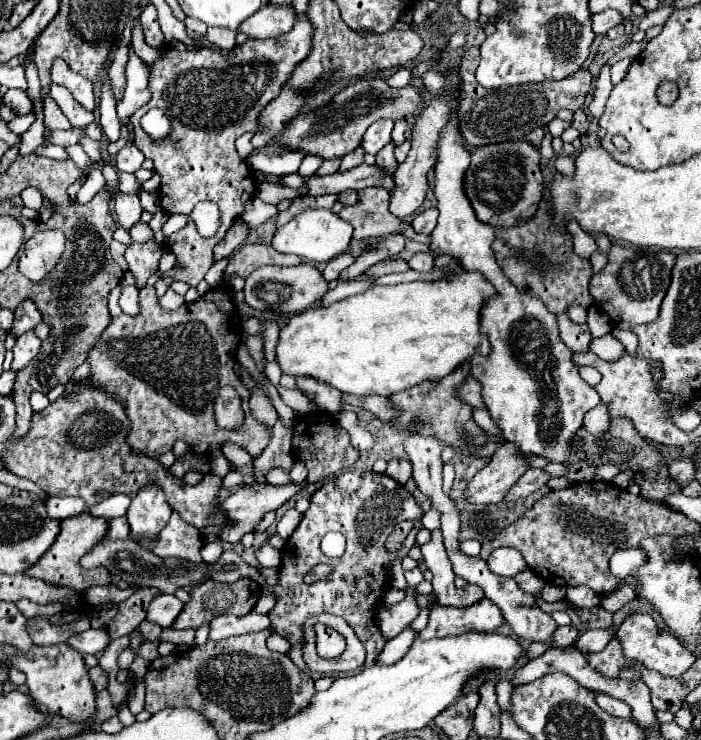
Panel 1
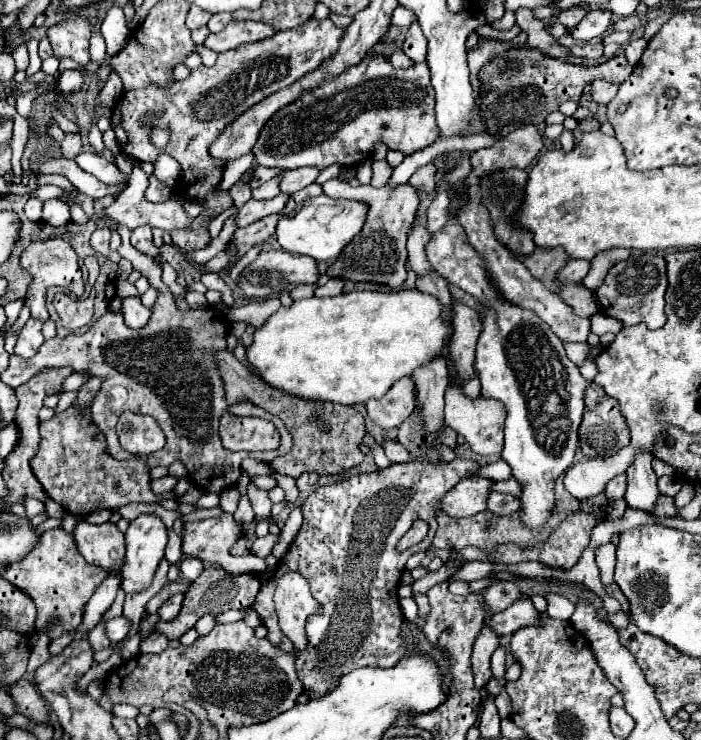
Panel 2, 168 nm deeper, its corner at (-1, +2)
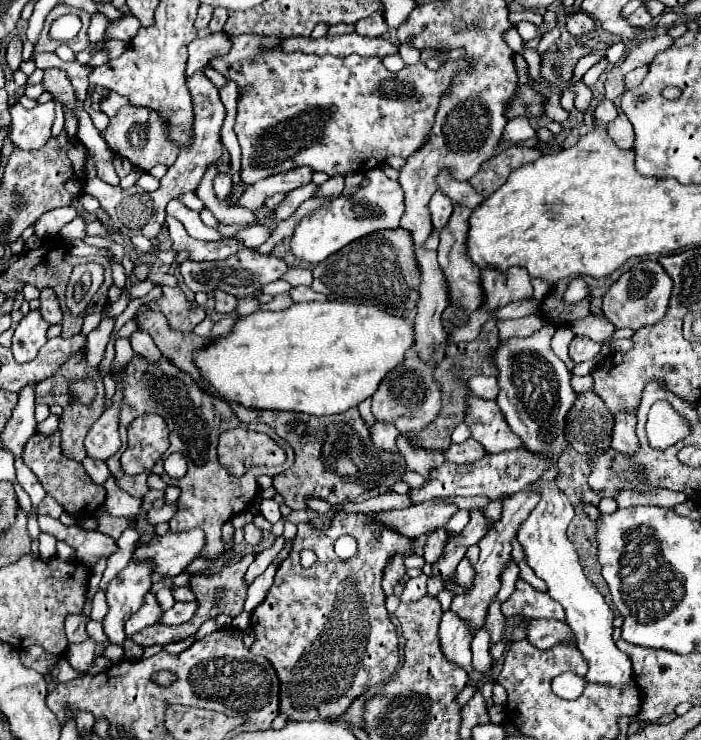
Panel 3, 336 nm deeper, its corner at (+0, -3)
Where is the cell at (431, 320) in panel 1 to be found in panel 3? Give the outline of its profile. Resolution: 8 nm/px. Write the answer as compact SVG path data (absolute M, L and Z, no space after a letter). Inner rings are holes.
M326 301L326 303L294 303L292 307L284 309L284 311L256 311L244 319L238 319L234 325L234 331L226 337L220 337L216 343L210 343L206 349L198 351L194 355L194 361L202 373L202 377L208 381L210 385L210 395L220 395L228 401L236 401L242 403L246 407L256 407L256 409L278 409L278 411L300 411L300 413L308 413L308 415L332 415L332 413L344 413L352 407L358 407L364 399L372 397L380 383L384 381L384 377L396 369L398 365L404 363L406 359L406 351L414 347L414 323L410 323L406 317L402 315L390 315L374 305L366 305L366 303L338 303L338 301Z

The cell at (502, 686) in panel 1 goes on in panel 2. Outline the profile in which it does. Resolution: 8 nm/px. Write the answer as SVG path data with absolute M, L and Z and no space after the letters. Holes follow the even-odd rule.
M499 646L491 656L491 670L495 678L505 676L505 646Z

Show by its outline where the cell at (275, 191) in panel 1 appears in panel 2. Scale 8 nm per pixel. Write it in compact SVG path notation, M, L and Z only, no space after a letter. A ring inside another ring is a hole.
M329 180L323 184L323 192L333 198L355 198L355 200L367 200L371 204L371 212L367 216L367 224L363 226L363 232L343 248L339 258L327 268L329 278L349 280L349 282L375 282L381 286L387 286L391 290L399 290L403 282L407 280L407 232L415 220L415 212L419 206L419 196L411 184L403 184L395 190L389 188L371 188L371 186L349 186L341 180Z

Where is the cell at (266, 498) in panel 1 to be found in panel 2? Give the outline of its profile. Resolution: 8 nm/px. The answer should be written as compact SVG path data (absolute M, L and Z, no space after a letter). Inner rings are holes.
M223 514L221 518L211 518L211 520L199 520L199 522L185 522L183 524L183 534L181 534L181 550L185 558L199 558L203 562L211 564L221 564L227 568L227 572L233 574L256 573L262 572L266 568L265 560L255 555L232 556L229 550L233 544L243 536L241 526L233 520L231 514Z

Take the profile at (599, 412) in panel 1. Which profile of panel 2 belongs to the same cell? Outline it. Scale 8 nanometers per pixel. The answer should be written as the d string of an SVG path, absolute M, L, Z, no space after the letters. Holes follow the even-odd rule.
M591 382L591 384L589 384L589 388L587 388L585 406L587 406L587 408L593 408L593 406L599 402L599 398L601 398L601 396L605 396L605 390L603 390L599 384Z

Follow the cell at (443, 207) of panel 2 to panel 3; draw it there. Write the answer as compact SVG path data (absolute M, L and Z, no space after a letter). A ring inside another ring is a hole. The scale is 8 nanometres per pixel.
M436 191L434 197L430 199L430 211L432 211L432 225L440 233L446 227L446 223L450 219L450 213L454 211L454 205L452 205L450 199L446 199L446 195Z

